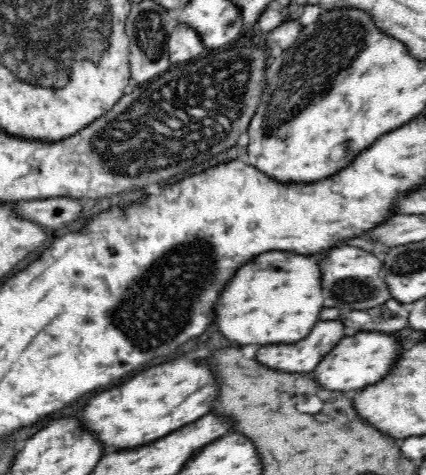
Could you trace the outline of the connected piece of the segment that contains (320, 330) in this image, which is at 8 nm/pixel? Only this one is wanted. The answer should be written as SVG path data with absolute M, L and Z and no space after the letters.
M320 320L318 326L310 332L308 338L296 342L296 344L270 344L270 346L260 346L258 348L258 360L270 368L284 368L286 372L312 372L324 356L338 346L338 342L346 336L346 326L340 320Z

